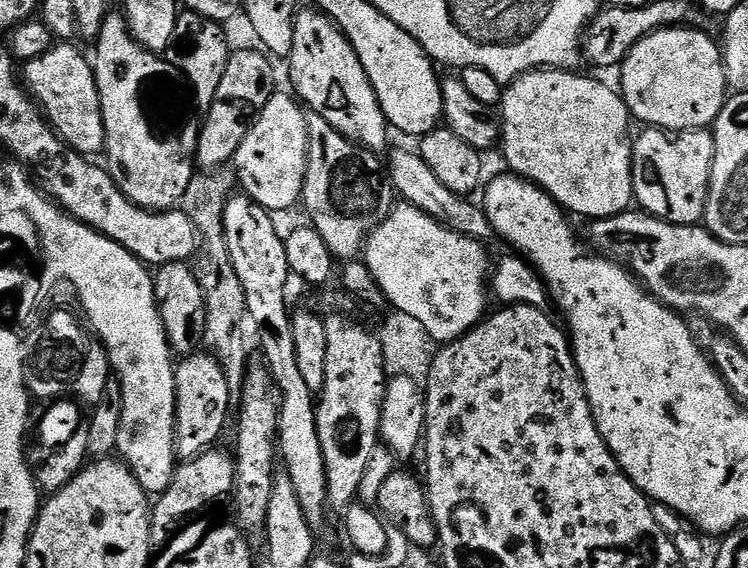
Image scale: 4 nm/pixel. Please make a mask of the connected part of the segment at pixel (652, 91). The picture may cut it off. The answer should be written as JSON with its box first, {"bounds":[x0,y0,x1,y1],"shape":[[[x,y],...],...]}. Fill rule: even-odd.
{"bounds":[618,28,730,134],"shape":[[[659,28],[646,38],[639,40],[628,52],[624,63],[619,65],[620,84],[618,91],[624,97],[633,121],[641,120],[648,128],[662,128],[671,134],[689,132],[695,128],[711,129],[715,125],[724,101],[730,95],[724,54],[719,43],[716,44],[704,32],[696,28]]]}

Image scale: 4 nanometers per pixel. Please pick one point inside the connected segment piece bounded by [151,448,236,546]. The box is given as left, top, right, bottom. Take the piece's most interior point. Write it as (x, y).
(199, 483)

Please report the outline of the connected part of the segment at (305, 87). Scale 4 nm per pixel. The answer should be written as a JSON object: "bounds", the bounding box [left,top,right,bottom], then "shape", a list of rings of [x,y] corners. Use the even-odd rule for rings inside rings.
{"bounds":[286,6,390,153],"shape":[[[306,6],[297,11],[292,52],[286,57],[286,64],[292,75],[292,84],[296,87],[295,95],[303,101],[307,111],[326,118],[334,130],[361,149],[383,153],[388,144],[390,125],[375,97],[374,86],[363,70],[354,47],[335,22],[319,8]]]}

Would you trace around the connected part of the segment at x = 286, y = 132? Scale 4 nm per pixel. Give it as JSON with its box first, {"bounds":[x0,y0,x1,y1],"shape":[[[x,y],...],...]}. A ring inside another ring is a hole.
{"bounds":[234,91,308,213],"shape":[[[273,91],[266,106],[256,113],[246,138],[242,138],[242,146],[238,146],[234,161],[234,176],[239,187],[241,184],[244,187],[241,189],[255,204],[261,204],[271,213],[287,212],[301,203],[308,165],[305,109],[295,95],[287,96],[280,91]]]}

